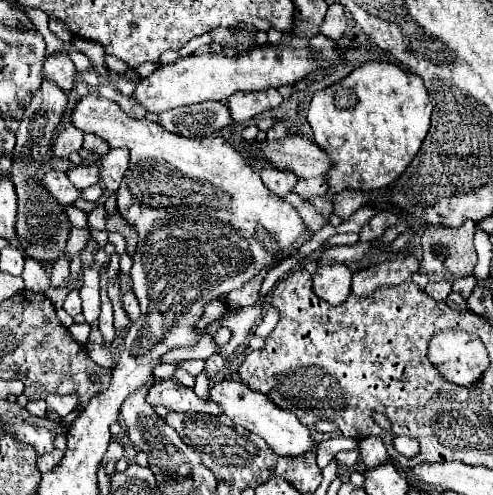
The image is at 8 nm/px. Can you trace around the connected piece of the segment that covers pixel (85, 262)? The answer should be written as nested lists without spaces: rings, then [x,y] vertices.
[[[90,238],[86,242],[86,246],[80,250],[80,262],[82,262],[82,274],[86,268],[92,268],[94,266],[94,256],[96,256],[96,250],[98,250],[98,244],[94,238]]]

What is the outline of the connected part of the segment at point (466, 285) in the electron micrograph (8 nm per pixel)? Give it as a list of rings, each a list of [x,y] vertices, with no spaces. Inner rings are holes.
[[[468,276],[466,280],[456,280],[454,284],[452,284],[452,290],[454,292],[460,292],[464,298],[468,298],[470,294],[472,294],[472,288],[476,286],[476,278],[474,276]]]

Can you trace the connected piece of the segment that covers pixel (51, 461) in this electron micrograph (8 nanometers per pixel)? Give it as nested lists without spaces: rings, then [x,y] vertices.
[[[54,450],[54,452],[50,452],[50,454],[42,454],[42,456],[38,456],[38,470],[40,472],[50,472],[60,460],[62,460],[62,450]]]

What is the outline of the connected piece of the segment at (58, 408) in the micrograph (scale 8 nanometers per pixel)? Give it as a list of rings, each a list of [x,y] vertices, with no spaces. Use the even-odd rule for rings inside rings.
[[[52,394],[50,398],[46,398],[46,404],[48,404],[48,412],[56,412],[56,414],[60,414],[60,418],[66,418],[76,408],[78,398],[74,394],[70,394],[70,396]]]

